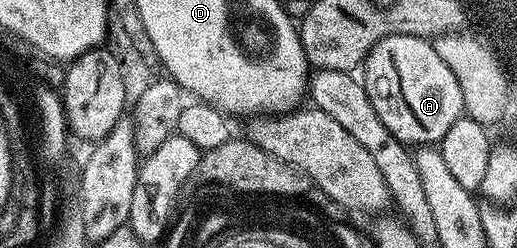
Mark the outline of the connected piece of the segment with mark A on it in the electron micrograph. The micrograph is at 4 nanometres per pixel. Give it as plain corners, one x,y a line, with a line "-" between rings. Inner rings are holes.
400,34
379,39
360,66
360,80
366,87
366,94
376,109
376,115
380,115
380,123
384,123
384,127
388,127
388,131
392,131
392,135
396,135
396,139
407,146
430,147
441,142
448,127
452,127
452,123
463,116
460,83
444,59
436,55
433,44
427,39

